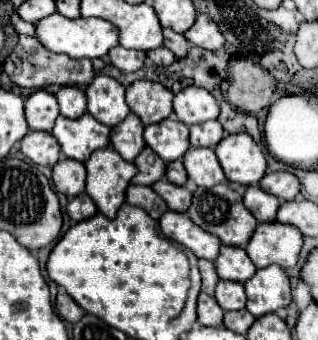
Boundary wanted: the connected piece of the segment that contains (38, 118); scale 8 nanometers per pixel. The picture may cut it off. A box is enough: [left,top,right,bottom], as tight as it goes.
[26,91,58,131]

